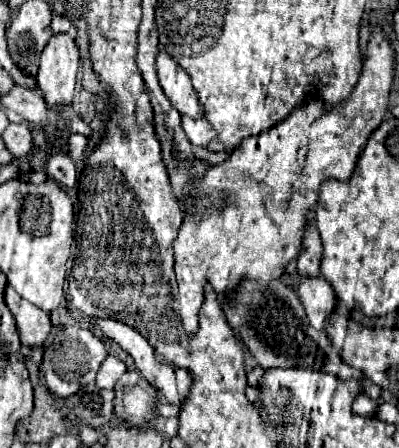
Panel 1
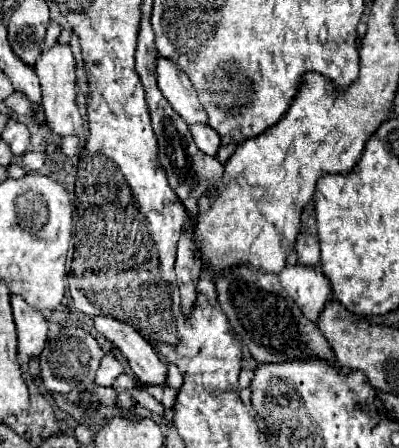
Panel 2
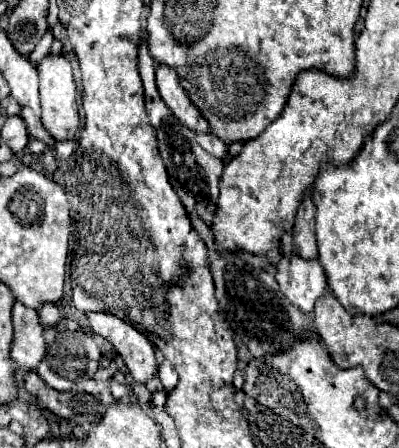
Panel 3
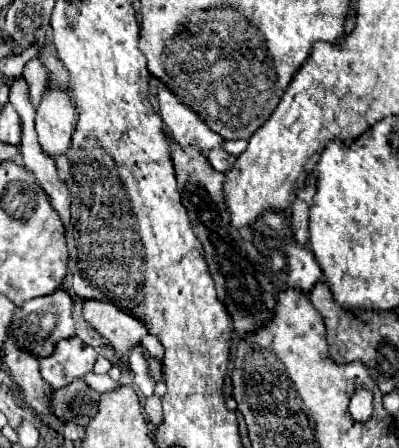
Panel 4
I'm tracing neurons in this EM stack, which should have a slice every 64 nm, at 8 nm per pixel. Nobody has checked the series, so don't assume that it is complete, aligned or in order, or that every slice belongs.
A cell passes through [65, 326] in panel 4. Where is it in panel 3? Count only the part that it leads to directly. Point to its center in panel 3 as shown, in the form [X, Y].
[50, 316]

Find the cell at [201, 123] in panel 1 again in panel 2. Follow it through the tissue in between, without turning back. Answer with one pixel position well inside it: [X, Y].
[209, 141]

